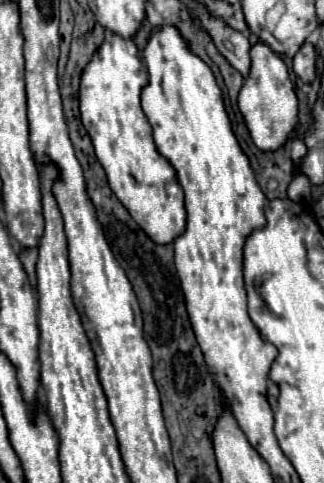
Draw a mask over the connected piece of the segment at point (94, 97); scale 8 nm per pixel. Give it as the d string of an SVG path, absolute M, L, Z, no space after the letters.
M108 34L102 42L102 46L94 52L92 60L88 66L82 70L80 76L80 90L78 90L78 100L80 100L80 118L82 124L92 138L96 158L100 160L106 176L110 190L116 194L116 198L124 204L124 208L132 214L132 218L142 226L142 230L160 244L170 244L180 232L184 232L186 226L186 208L184 208L184 192L182 186L176 178L176 170L172 164L160 156L160 152L154 146L152 140L152 128L148 124L148 118L144 116L140 108L140 90L144 88L144 82L148 80L146 68L140 60L140 56L134 56L126 48L126 40L118 34Z

